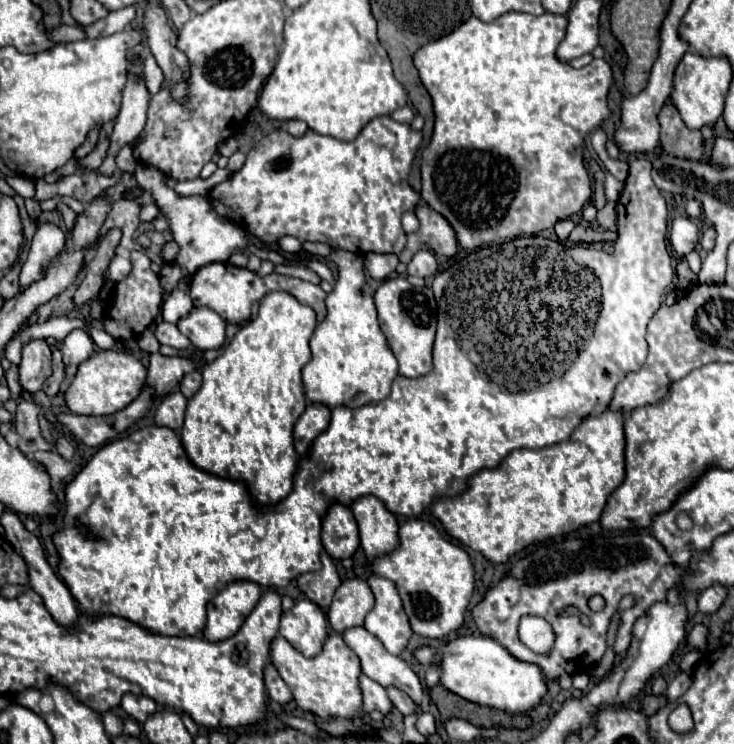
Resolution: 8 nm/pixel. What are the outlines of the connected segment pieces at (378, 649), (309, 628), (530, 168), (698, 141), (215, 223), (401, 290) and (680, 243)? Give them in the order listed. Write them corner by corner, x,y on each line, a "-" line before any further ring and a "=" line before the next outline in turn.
364,626
344,630
342,638
346,646
352,648
352,652
360,658
360,666
362,672
366,672
366,676
380,682
382,686
402,688
414,700
414,704
420,706
422,684
404,660
386,652
382,642
=
300,600
292,610
282,614
280,636
284,636
298,652
312,658
320,652
326,638
326,616
322,608
310,600
=
508,12
506,16
500,16
494,22
482,22
478,18
470,18
464,22
460,28
456,28
452,34
424,44
416,54
414,54
414,66
420,72
420,80
424,82
428,94
432,96
434,102
434,114
436,114
436,124
434,124
434,136
430,146
422,152
422,200
442,214
448,224
454,228
458,244
466,250
480,248
484,244
492,242
506,242
512,240
514,236
534,236
546,228
552,228
558,220
570,218
572,214
580,212
584,204
592,198
592,178
588,172
588,164
584,160
584,144
586,138
596,132
608,118
610,118
610,106
608,106
608,94
612,86
612,66
604,58
594,58
586,68
572,68
568,62
562,62
556,58
556,48
566,36
566,16
562,14
542,14
542,16
532,16
524,12
=
672,102
664,104
658,120
660,120
660,142
668,154
686,160
704,160
706,148
700,130
688,128
=
138,164
136,172
134,172
138,184
144,190
150,190
156,198
156,204
160,206
162,214
170,220
170,230
174,236
174,242
178,244
178,256
176,262
182,266
182,270
194,274
198,268
212,264
212,262
226,262
232,254
232,250
236,248
244,248
246,246
246,234
244,230
236,224
230,222
228,218
222,218
210,204
210,200
206,196
190,196
190,198
180,198
172,188
168,188
164,184
166,176
162,176
162,172
158,172
156,168
150,168
146,164
=
396,276
382,282
374,294
380,326
398,358
398,372
408,378
424,376
432,370
432,344
436,334
436,302
428,286
412,286
406,278
=
676,218
672,222
672,232
670,232
670,244
676,254
686,256
690,254
700,240
700,230
690,218

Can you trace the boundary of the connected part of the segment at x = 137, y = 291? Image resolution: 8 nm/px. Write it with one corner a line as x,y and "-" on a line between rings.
132,252
130,262
132,262
132,272
122,282
118,282
116,304
112,304
108,316
102,320
102,328
114,340
134,340
154,322
162,304
162,288
158,284
158,274
150,270
150,258
144,252

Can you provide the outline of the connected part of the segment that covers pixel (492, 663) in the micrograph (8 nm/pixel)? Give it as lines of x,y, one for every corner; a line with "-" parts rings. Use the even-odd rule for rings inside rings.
464,636
450,640
440,648
420,646
416,648
414,658
424,666
438,664
442,672
442,686
480,706
492,706
506,712
526,712
538,706
546,694
546,680
542,676
542,670
534,664
516,660
488,636

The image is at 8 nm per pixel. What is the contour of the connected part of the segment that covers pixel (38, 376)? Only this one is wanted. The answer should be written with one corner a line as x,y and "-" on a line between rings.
32,338
22,348
22,362
20,362
20,384
28,392
38,392
44,380
52,374
50,370
50,346
44,338

